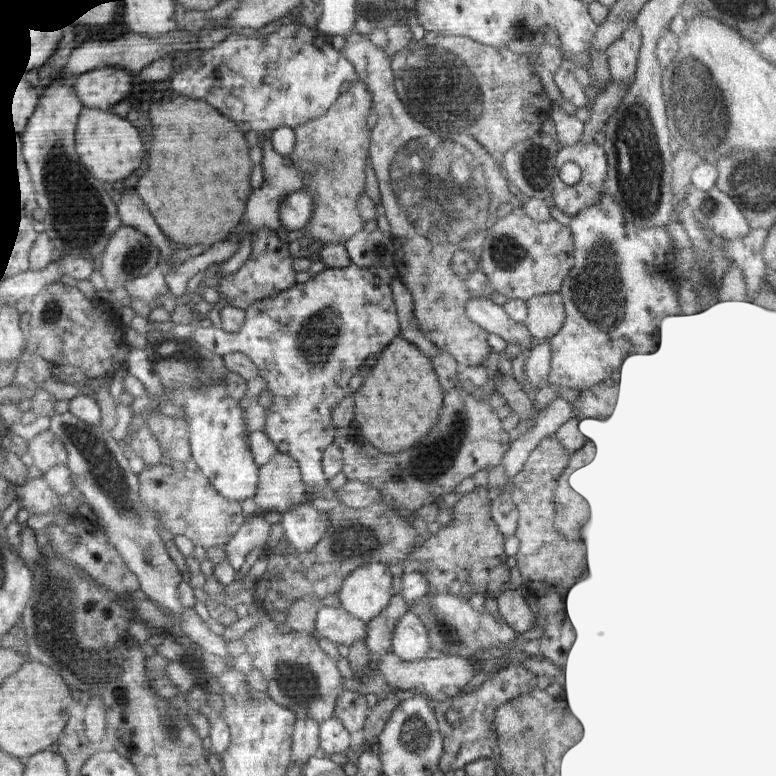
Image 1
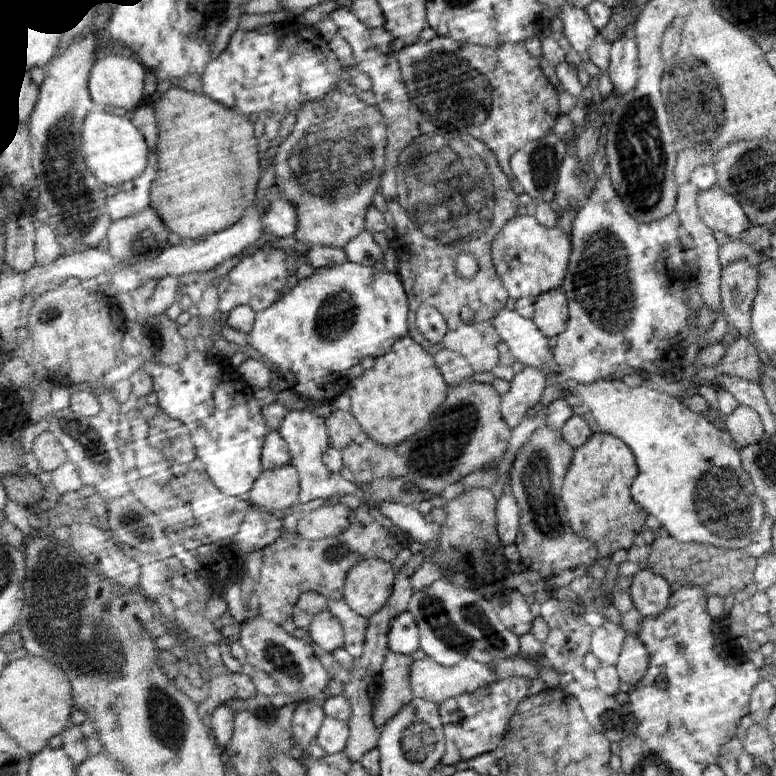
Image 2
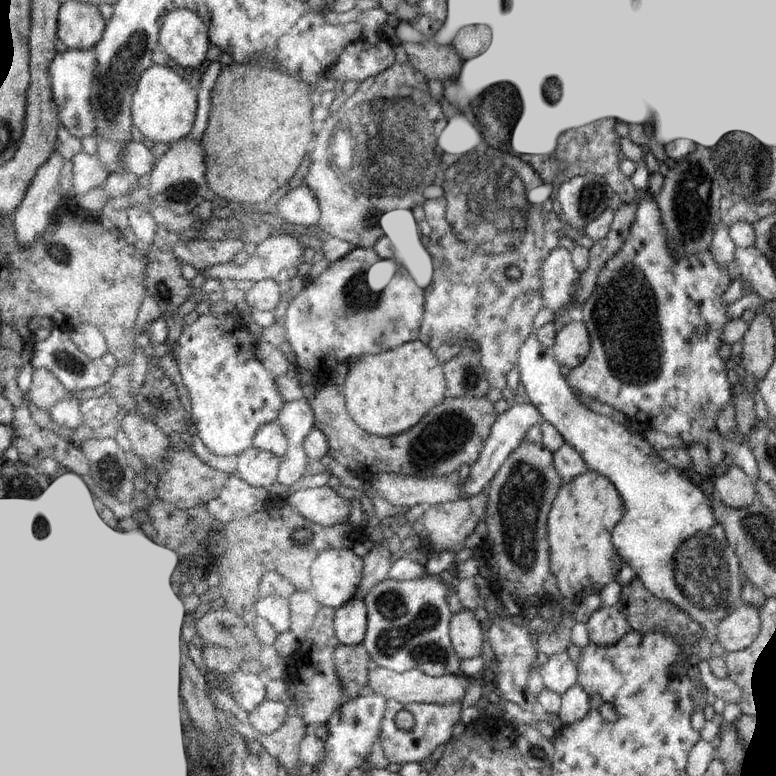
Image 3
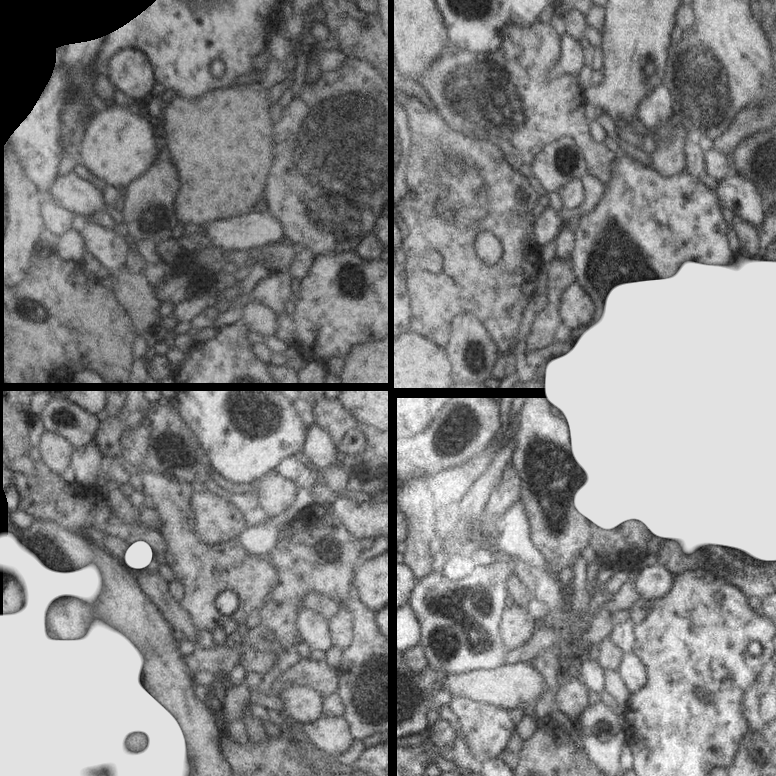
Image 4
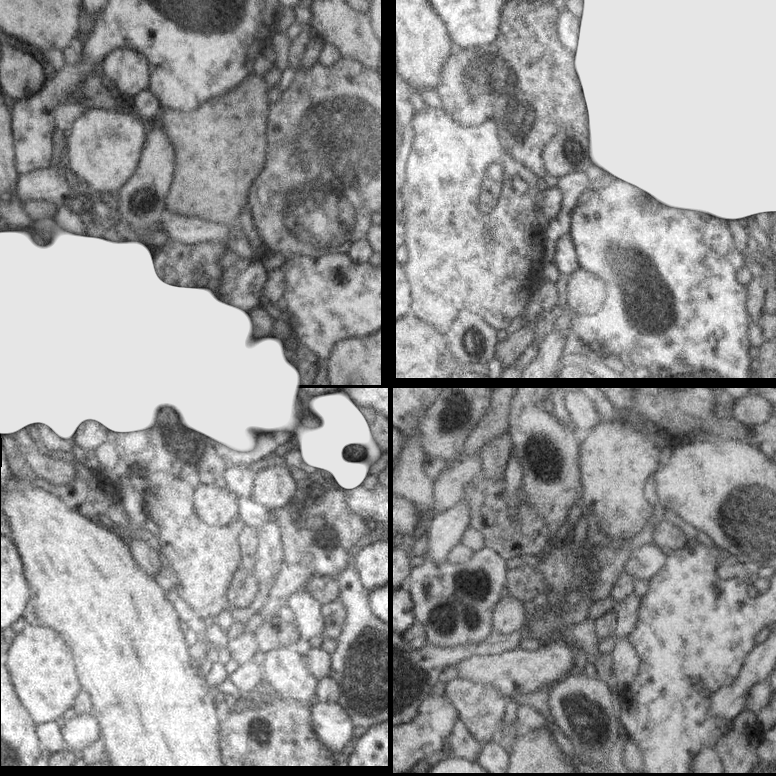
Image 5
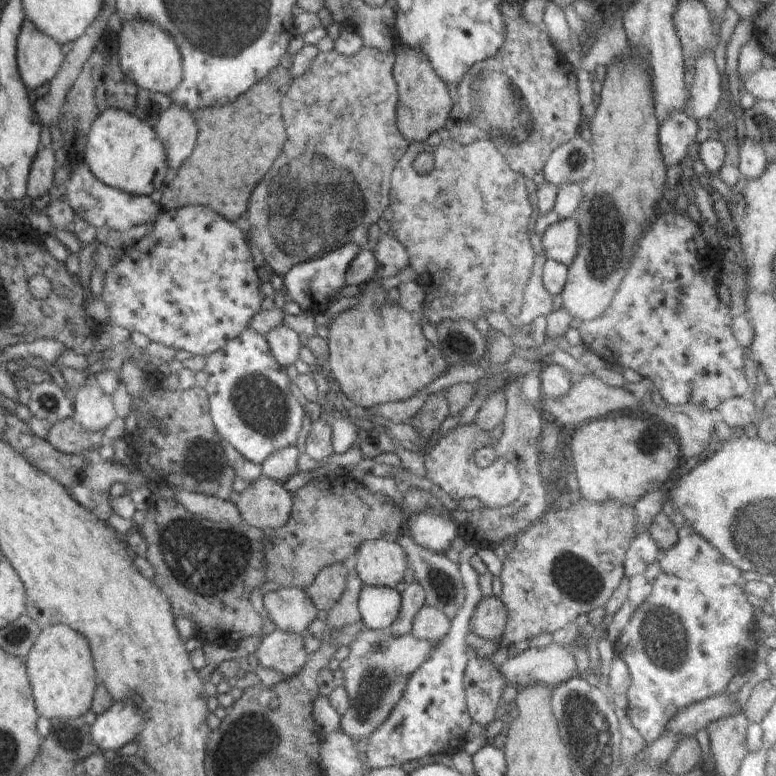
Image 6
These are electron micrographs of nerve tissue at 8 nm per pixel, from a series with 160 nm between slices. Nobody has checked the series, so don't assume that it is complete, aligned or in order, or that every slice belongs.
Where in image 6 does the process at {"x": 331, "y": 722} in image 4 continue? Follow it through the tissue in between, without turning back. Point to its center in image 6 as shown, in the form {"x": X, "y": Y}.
{"x": 343, "y": 766}

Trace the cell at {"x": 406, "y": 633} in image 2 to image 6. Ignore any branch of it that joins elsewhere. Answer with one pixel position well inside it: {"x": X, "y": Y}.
{"x": 380, "y": 606}

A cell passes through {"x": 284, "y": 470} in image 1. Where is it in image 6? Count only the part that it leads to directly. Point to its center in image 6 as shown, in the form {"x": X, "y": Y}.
{"x": 266, "y": 504}

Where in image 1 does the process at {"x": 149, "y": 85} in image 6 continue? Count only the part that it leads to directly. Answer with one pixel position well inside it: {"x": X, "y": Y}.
{"x": 102, "y": 89}

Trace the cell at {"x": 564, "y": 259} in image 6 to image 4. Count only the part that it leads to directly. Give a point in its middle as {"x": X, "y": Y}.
{"x": 655, "y": 255}

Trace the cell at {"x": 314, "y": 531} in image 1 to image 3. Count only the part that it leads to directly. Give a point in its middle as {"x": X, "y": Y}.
{"x": 323, "y": 505}

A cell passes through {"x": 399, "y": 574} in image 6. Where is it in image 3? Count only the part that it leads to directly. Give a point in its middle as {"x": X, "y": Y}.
{"x": 337, "y": 575}

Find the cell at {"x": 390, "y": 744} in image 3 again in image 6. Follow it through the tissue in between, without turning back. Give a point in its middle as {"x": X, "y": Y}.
{"x": 484, "y": 684}

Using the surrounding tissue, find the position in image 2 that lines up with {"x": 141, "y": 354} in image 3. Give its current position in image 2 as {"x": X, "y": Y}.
{"x": 139, "y": 400}

